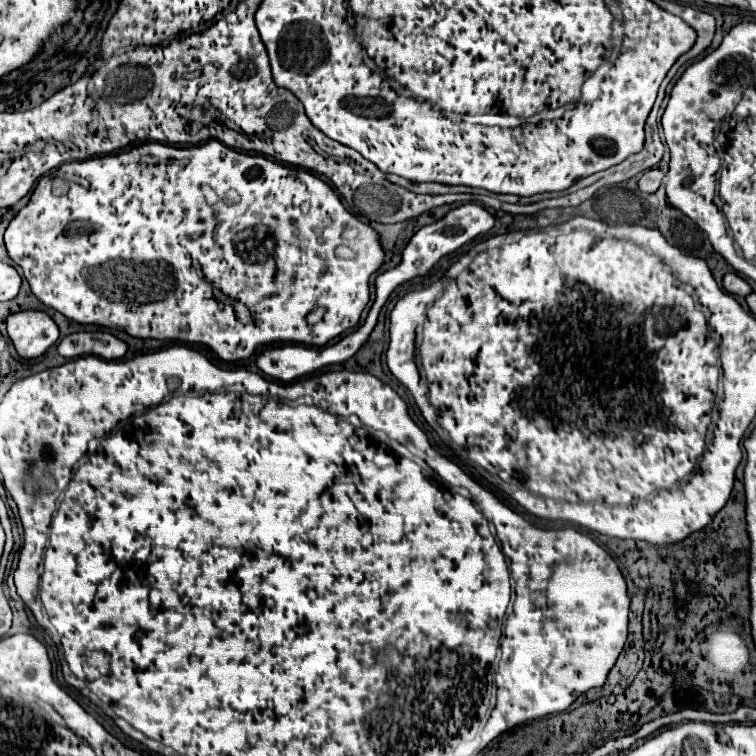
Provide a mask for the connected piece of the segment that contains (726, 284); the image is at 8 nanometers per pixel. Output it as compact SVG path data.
M725 274L725 278L723 278L723 288L725 288L729 294L733 294L733 296L743 296L743 298L751 292L751 286L749 286L741 276L737 276L737 274Z

